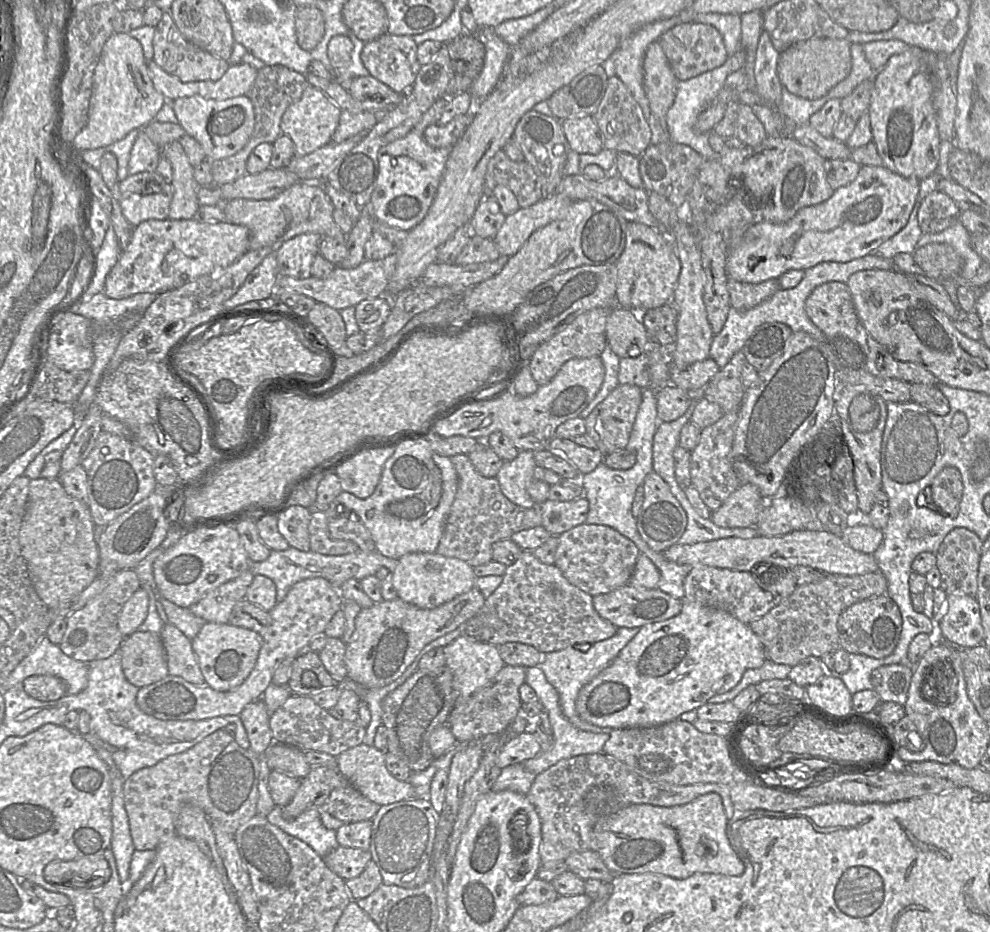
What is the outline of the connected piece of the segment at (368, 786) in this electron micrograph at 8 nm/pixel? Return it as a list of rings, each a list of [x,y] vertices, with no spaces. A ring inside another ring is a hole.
[[[362,743],[337,756],[338,770],[361,794],[380,806],[417,799],[415,789],[408,781],[399,781],[391,775],[384,758],[385,753],[375,746]]]

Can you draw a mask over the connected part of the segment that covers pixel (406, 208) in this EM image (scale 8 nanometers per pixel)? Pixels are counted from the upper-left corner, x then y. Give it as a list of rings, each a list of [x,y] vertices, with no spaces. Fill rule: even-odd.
[[[445,97],[437,99],[410,132],[380,148],[378,175],[370,200],[370,212],[375,220],[390,227],[409,231],[426,216],[452,147],[432,147],[425,141],[423,133],[428,126],[438,122],[447,99]]]

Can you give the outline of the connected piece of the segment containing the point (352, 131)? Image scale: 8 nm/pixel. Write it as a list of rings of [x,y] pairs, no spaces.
[[[342,110],[331,142],[341,143],[353,136],[365,134],[378,123],[381,114],[383,113]]]

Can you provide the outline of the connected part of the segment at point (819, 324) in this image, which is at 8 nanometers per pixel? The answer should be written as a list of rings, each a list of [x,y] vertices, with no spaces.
[[[828,282],[816,287],[805,302],[805,311],[828,344],[838,384],[855,385],[864,374],[895,378],[909,384],[937,385],[938,379],[922,365],[895,359],[860,322],[847,283]]]

